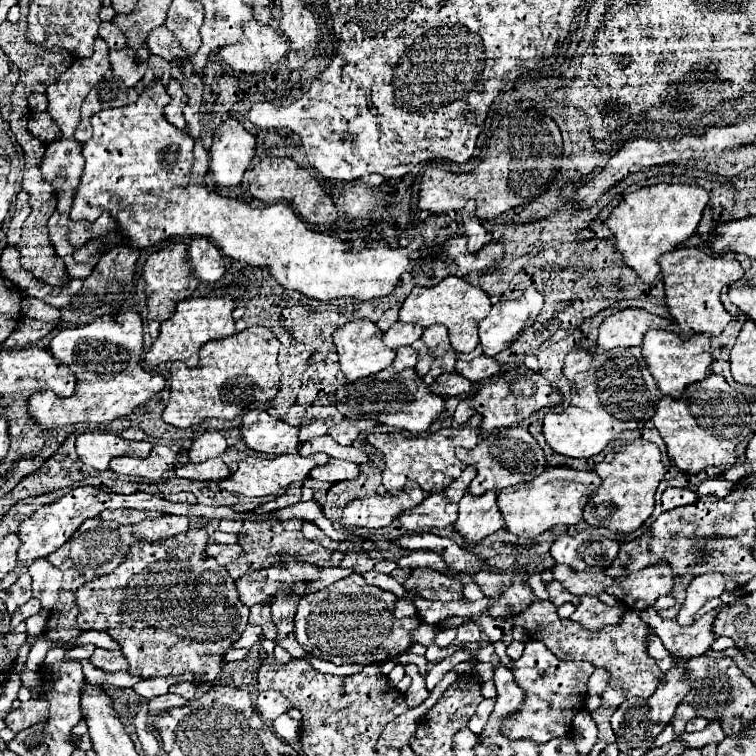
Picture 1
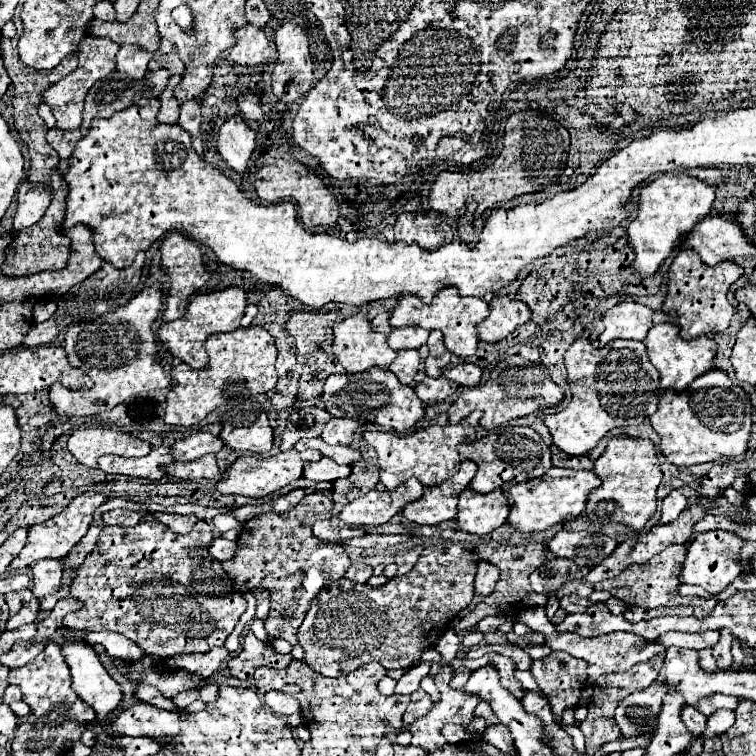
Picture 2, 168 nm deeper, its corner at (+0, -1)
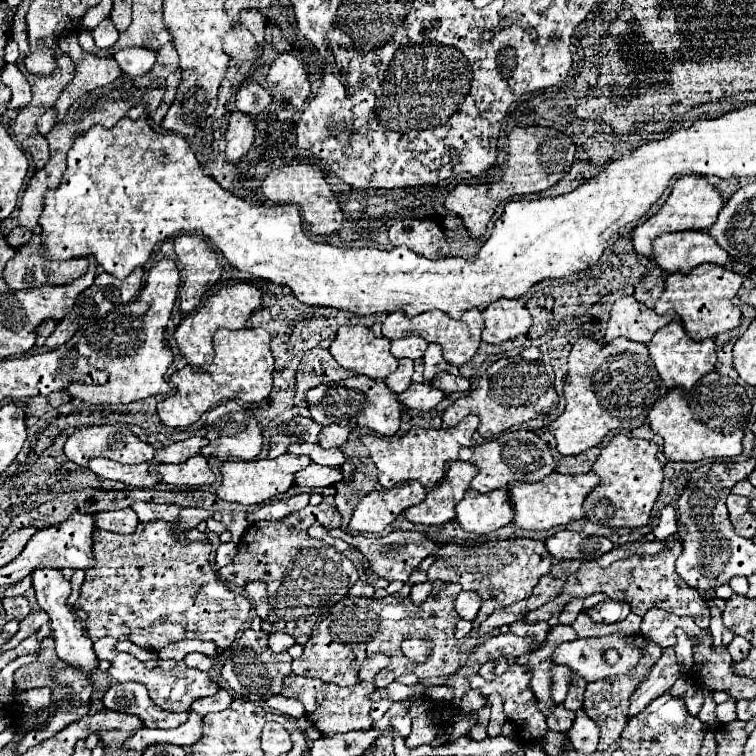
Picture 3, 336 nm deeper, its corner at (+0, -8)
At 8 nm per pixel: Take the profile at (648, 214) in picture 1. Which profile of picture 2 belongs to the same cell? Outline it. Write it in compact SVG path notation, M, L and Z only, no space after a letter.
M665 174L645 186L639 196L639 216L627 228L629 244L637 254L633 268L643 276L655 274L663 260L681 242L681 236L711 212L713 200L715 194L711 192L711 186L687 174Z

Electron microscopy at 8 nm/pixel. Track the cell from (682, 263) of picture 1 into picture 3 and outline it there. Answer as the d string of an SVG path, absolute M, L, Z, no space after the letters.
M707 263L691 269L689 273L669 273L665 277L665 291L655 305L655 311L663 315L665 307L673 309L681 317L683 327L693 341L717 337L721 333L735 329L741 321L741 311L731 303L731 299L737 295L739 287L743 285L743 279L745 277L731 269Z

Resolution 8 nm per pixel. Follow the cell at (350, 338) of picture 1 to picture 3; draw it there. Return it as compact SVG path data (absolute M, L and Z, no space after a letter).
M363 325L339 327L329 351L343 369L371 379L385 379L397 367L397 359L389 351L389 339L377 339Z

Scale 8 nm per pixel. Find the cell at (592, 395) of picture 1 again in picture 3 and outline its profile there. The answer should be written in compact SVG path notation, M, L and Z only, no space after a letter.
M587 337L577 339L571 347L563 391L567 407L549 425L561 455L579 455L589 447L599 445L609 431L631 431L641 427L655 401L667 393L647 353L647 345L623 337L607 345L599 345Z

